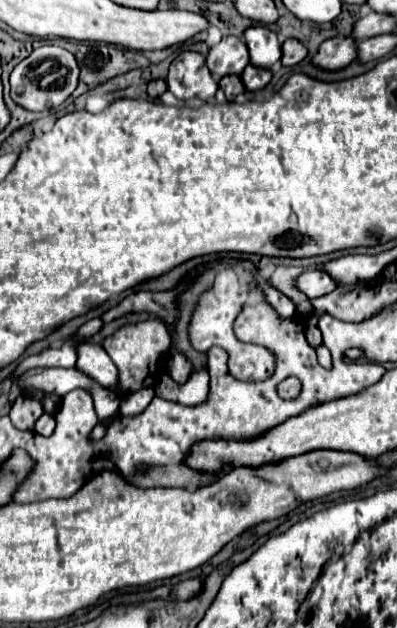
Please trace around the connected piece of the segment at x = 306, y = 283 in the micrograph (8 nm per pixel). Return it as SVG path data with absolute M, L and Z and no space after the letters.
M311 269L311 271L301 273L301 275L293 281L293 285L295 285L301 293L305 293L307 299L323 297L323 295L327 295L327 293L331 293L331 291L335 289L335 281L333 281L327 273L319 271L319 269Z

